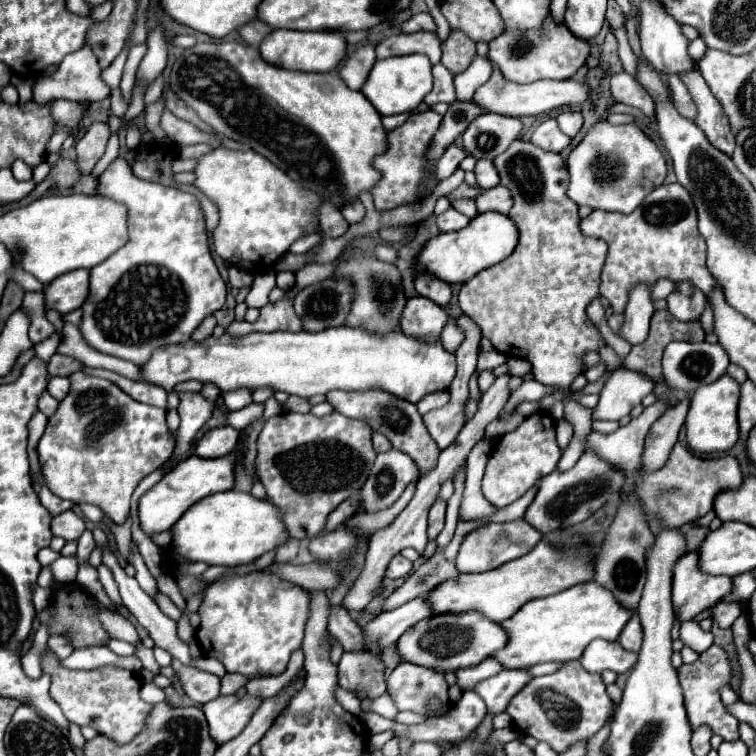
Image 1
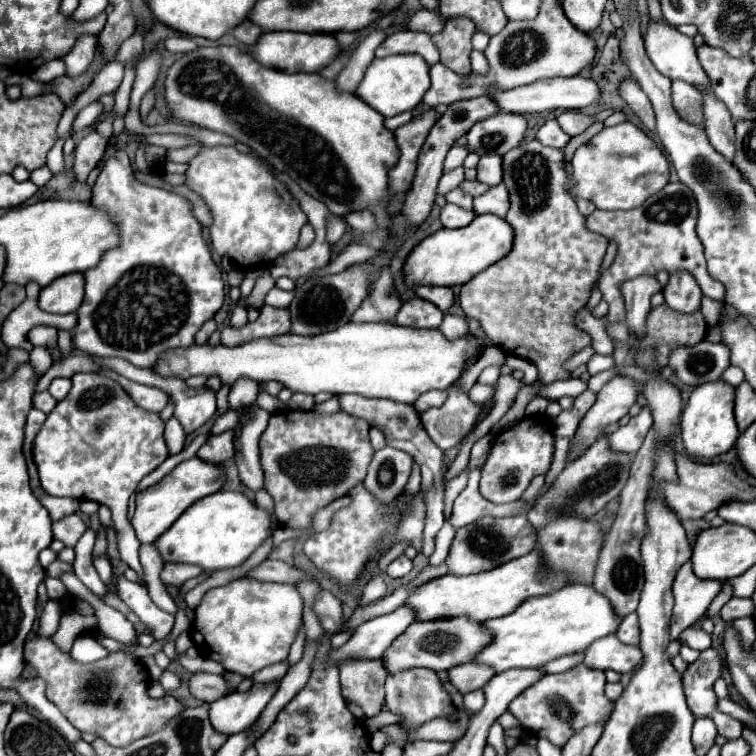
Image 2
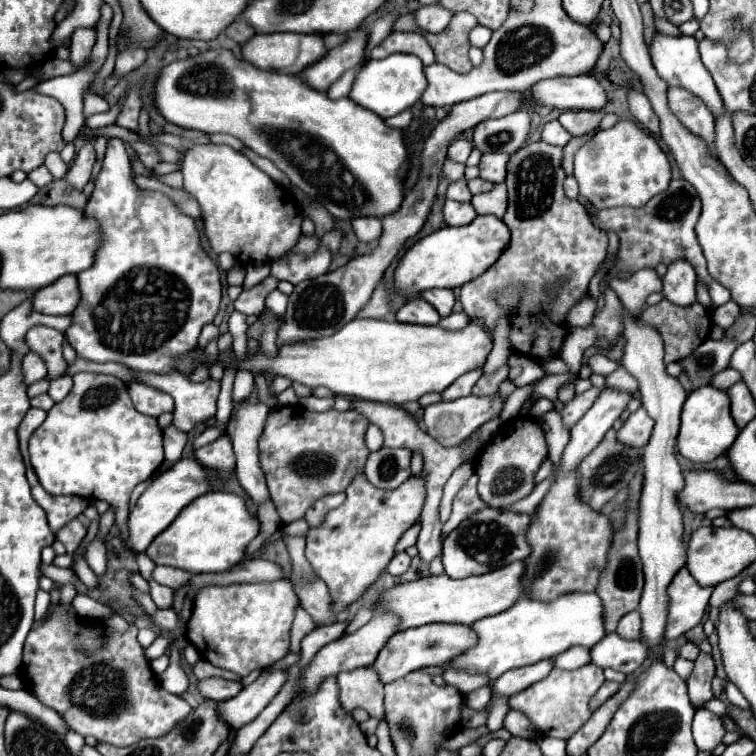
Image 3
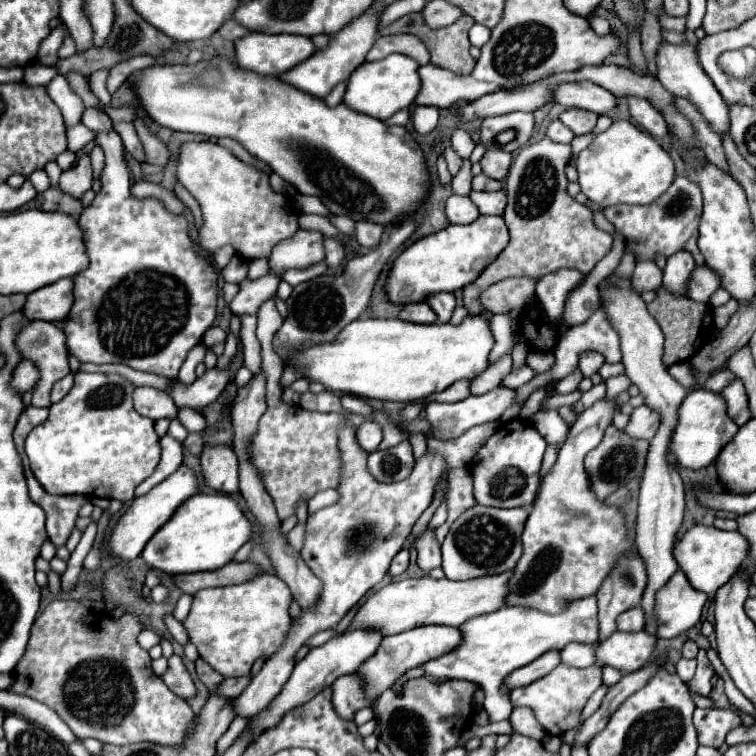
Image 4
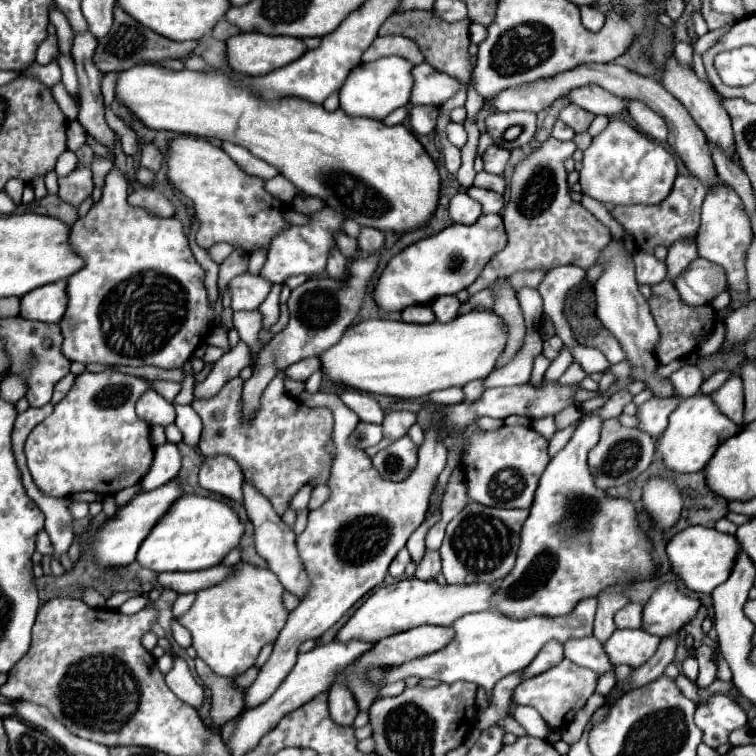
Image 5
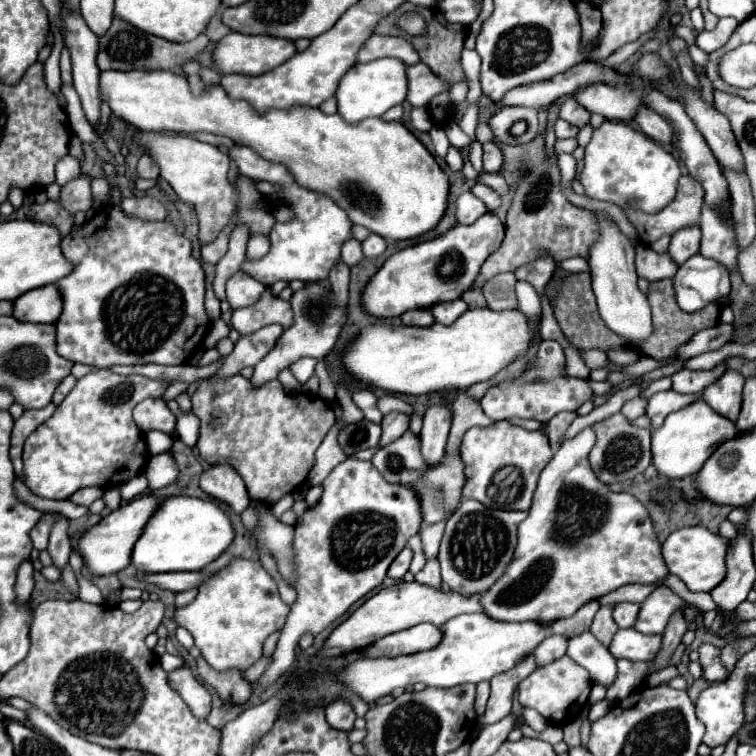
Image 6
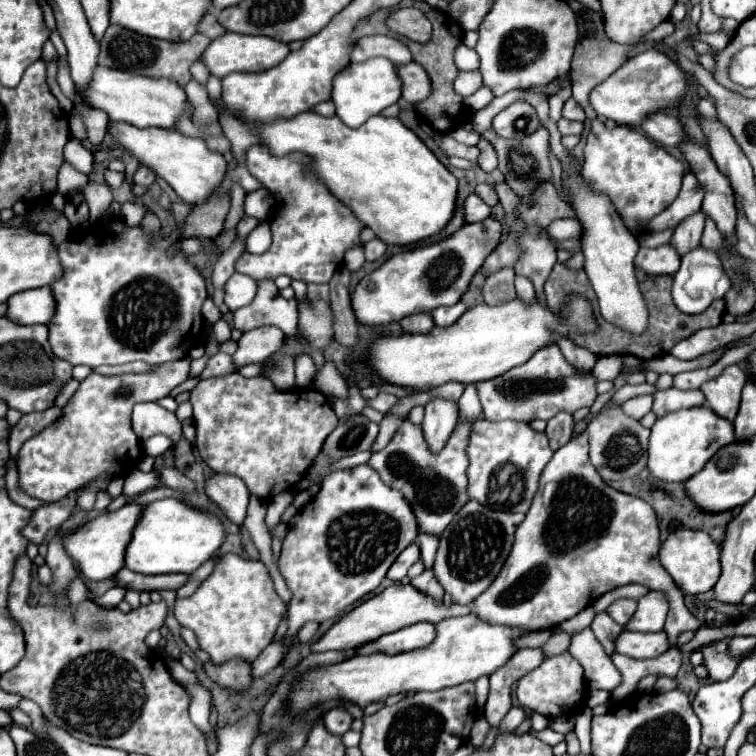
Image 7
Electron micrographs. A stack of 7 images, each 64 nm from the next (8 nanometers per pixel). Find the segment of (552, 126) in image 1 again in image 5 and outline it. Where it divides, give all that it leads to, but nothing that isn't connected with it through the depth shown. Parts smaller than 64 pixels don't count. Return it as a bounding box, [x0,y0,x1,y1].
[552,120,574,140]

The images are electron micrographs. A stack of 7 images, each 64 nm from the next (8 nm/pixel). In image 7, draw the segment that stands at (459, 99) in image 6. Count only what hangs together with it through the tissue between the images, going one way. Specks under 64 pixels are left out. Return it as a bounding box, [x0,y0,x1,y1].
[453,70,482,98]

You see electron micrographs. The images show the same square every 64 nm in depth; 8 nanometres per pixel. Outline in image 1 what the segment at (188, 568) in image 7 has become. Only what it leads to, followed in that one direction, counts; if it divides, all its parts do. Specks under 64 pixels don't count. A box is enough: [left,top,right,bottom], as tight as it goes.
[172,490,290,566]

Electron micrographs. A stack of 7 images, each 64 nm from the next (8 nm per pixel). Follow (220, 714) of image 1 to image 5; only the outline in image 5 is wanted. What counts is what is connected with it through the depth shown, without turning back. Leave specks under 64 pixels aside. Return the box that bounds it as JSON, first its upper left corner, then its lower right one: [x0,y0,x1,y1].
[244,392,448,710]

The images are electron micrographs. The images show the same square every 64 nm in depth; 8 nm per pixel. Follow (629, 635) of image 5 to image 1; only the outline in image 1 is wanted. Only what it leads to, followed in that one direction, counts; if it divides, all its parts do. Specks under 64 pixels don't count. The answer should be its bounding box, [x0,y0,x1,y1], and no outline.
[580,640,638,674]

